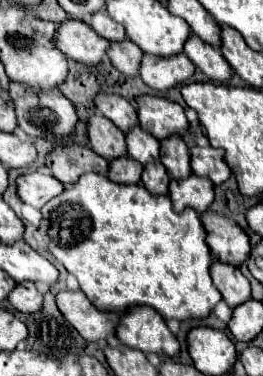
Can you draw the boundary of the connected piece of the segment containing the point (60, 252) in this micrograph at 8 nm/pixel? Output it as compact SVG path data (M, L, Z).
M84 174L80 176L72 186L66 186L64 192L60 196L54 196L48 204L44 204L42 208L42 224L40 224L40 232L46 236L48 234L48 250L54 254L54 258L70 272L78 278L80 290L86 294L86 298L100 310L112 310L112 312L124 312L130 306L136 304L144 304L154 308L164 320L176 318L176 320L190 320L190 318L206 318L212 308L216 306L218 300L222 300L218 288L214 286L212 278L210 278L210 264L212 264L212 256L210 256L210 248L206 246L206 232L202 228L202 222L198 218L196 212L192 212L192 208L176 214L172 210L172 202L168 196L152 196L152 192L148 192L142 184L116 184L112 182L108 176L100 176L100 174Z

